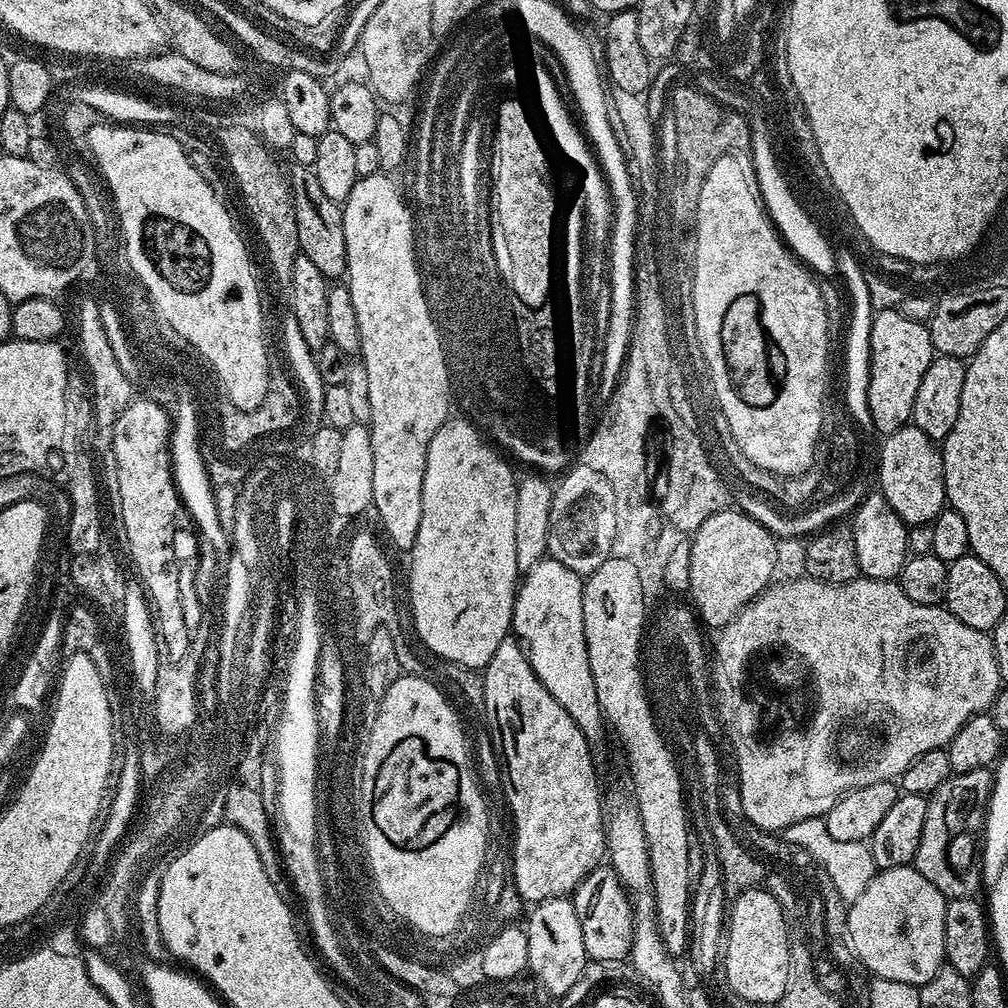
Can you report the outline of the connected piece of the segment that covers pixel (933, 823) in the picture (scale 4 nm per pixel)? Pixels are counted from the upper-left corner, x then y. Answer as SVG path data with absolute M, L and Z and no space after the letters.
M992 768L958 772L928 797L926 826L922 826L914 867L946 898L963 900L975 897L979 888L981 891L982 837L986 832L993 783Z

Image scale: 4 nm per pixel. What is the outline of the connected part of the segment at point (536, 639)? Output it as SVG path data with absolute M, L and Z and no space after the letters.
M548 556L525 573L514 601L511 631L521 636L529 651L527 661L549 693L558 701L565 701L568 693L574 694L578 687L585 688L590 682L587 646L583 632L583 589L568 578L573 569Z

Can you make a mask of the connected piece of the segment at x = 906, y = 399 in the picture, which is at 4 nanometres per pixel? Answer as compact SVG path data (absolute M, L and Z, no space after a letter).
M895 307L883 308L873 315L869 344L868 400L873 426L881 437L897 432L911 421L914 394L918 394L922 374L926 374L933 355L931 334L923 323L904 317Z

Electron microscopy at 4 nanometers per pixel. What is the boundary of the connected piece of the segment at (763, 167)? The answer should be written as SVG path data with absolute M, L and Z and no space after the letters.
M756 122L756 132L751 132L750 140L750 163L759 184L760 199L764 203L764 208L768 212L773 224L780 233L781 239L787 244L788 249L800 262L806 265L811 271L817 275L830 276L837 271L837 257L834 248L831 248L831 241L828 238L820 238L814 230L814 226L804 218L804 214L798 210L798 206L794 204L792 196L788 194L784 182L780 180L774 160L768 150L766 127L762 122Z

